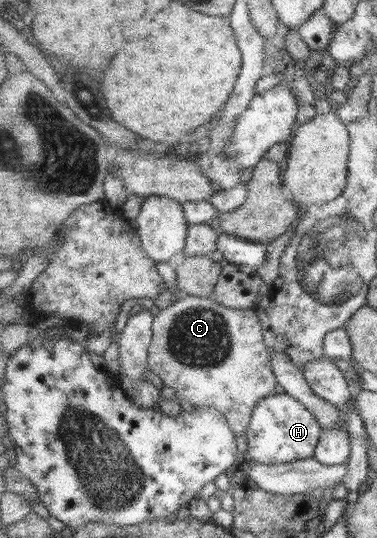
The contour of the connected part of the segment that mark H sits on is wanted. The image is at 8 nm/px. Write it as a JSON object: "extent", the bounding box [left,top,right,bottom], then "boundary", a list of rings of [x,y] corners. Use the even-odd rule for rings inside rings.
{"extent":[246,392,323,465],"boundary":[[[285,392],[265,397],[259,401],[246,433],[248,447],[246,459],[270,465],[314,459],[323,428],[315,414],[295,397]]]}

